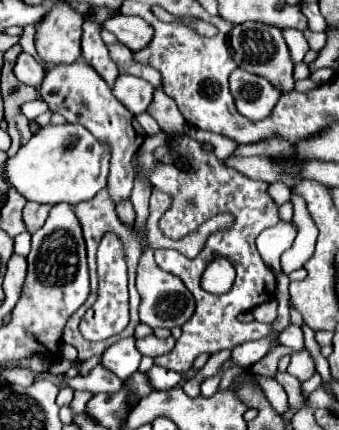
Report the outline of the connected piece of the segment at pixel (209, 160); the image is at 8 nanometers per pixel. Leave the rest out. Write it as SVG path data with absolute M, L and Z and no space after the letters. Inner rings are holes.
M188 136L178 138L176 148L182 156L186 156L190 160L190 170L182 172L174 164L164 164L162 162L150 174L150 182L156 188L162 188L172 196L172 206L160 218L162 234L166 238L180 240L186 234L196 232L200 224L204 224L206 220L210 220L218 212L228 212L234 218L234 224L230 228L218 230L218 232L208 236L202 252L194 260L184 258L182 254L173 249L159 249L154 252L154 258L158 266L162 270L178 276L188 286L192 296L196 298L194 316L182 326L182 336L176 340L176 346L168 354L162 354L162 356L154 358L156 366L164 366L164 368L170 368L174 372L184 374L184 372L192 370L194 360L204 352L206 354L216 354L224 348L234 348L234 346L238 346L246 340L262 340L262 338L274 336L274 328L270 324L260 324L260 322L242 324L242 322L236 320L236 316L240 312L248 312L248 310L252 310L252 308L256 308L256 306L260 306L260 304L274 298L276 278L274 278L272 270L262 262L262 258L256 250L256 238L264 228L268 228L270 224L276 224L280 220L280 216L278 216L278 204L270 198L266 182L262 184L262 200L258 200L260 180L252 180L252 178L240 174L236 168L226 166L214 154L202 152L200 142L196 142ZM216 254L224 256L232 262L232 266L236 268L236 280L234 280L234 286L230 288L230 292L218 296L216 302L212 302L212 294L204 292L204 288L200 286L200 278L202 278L208 262Z

